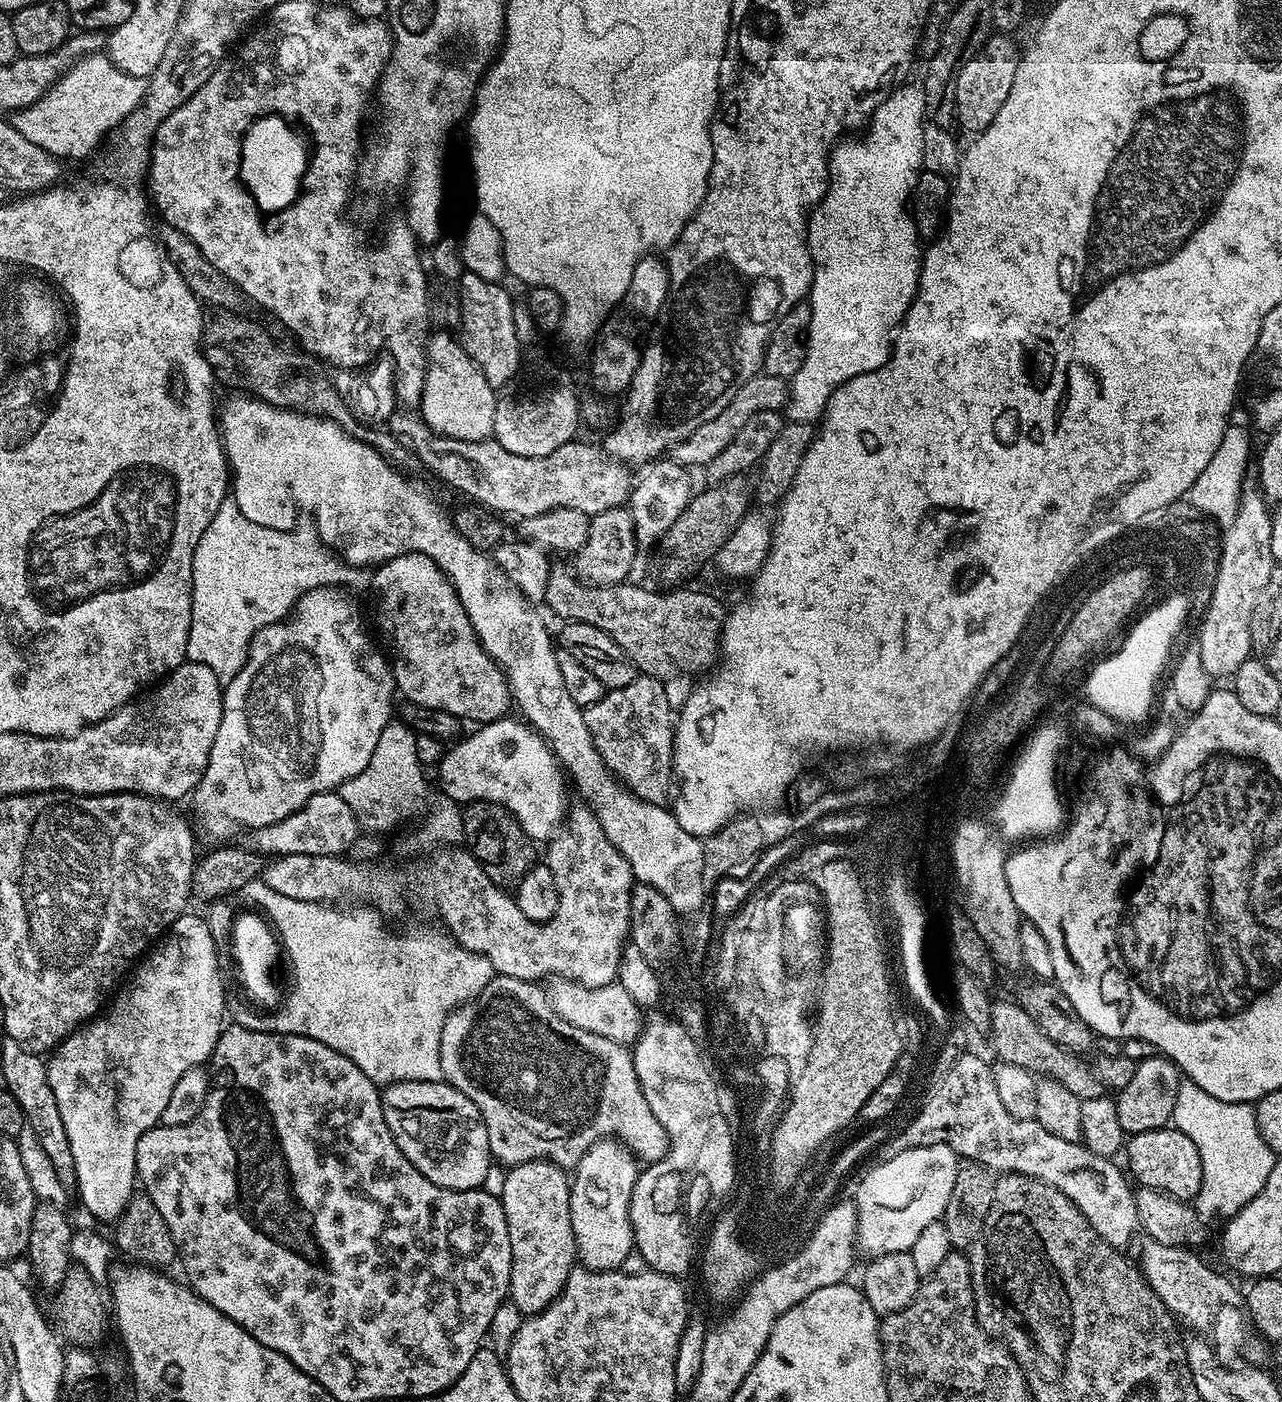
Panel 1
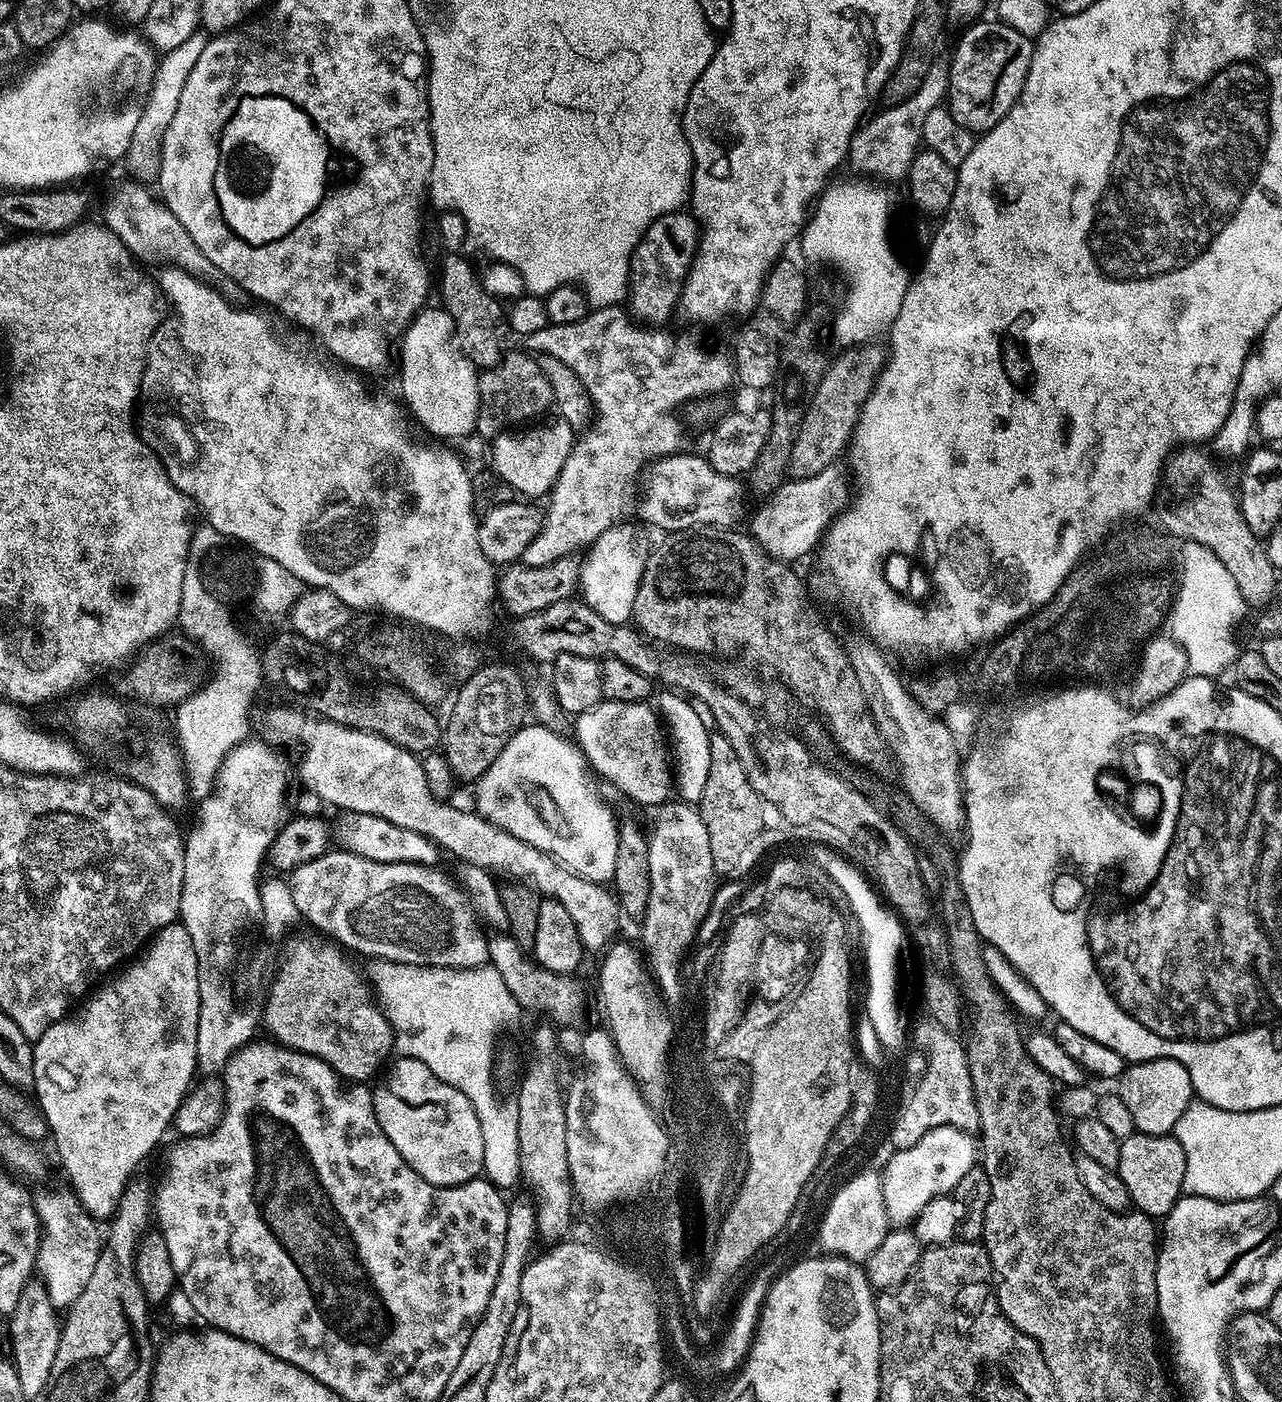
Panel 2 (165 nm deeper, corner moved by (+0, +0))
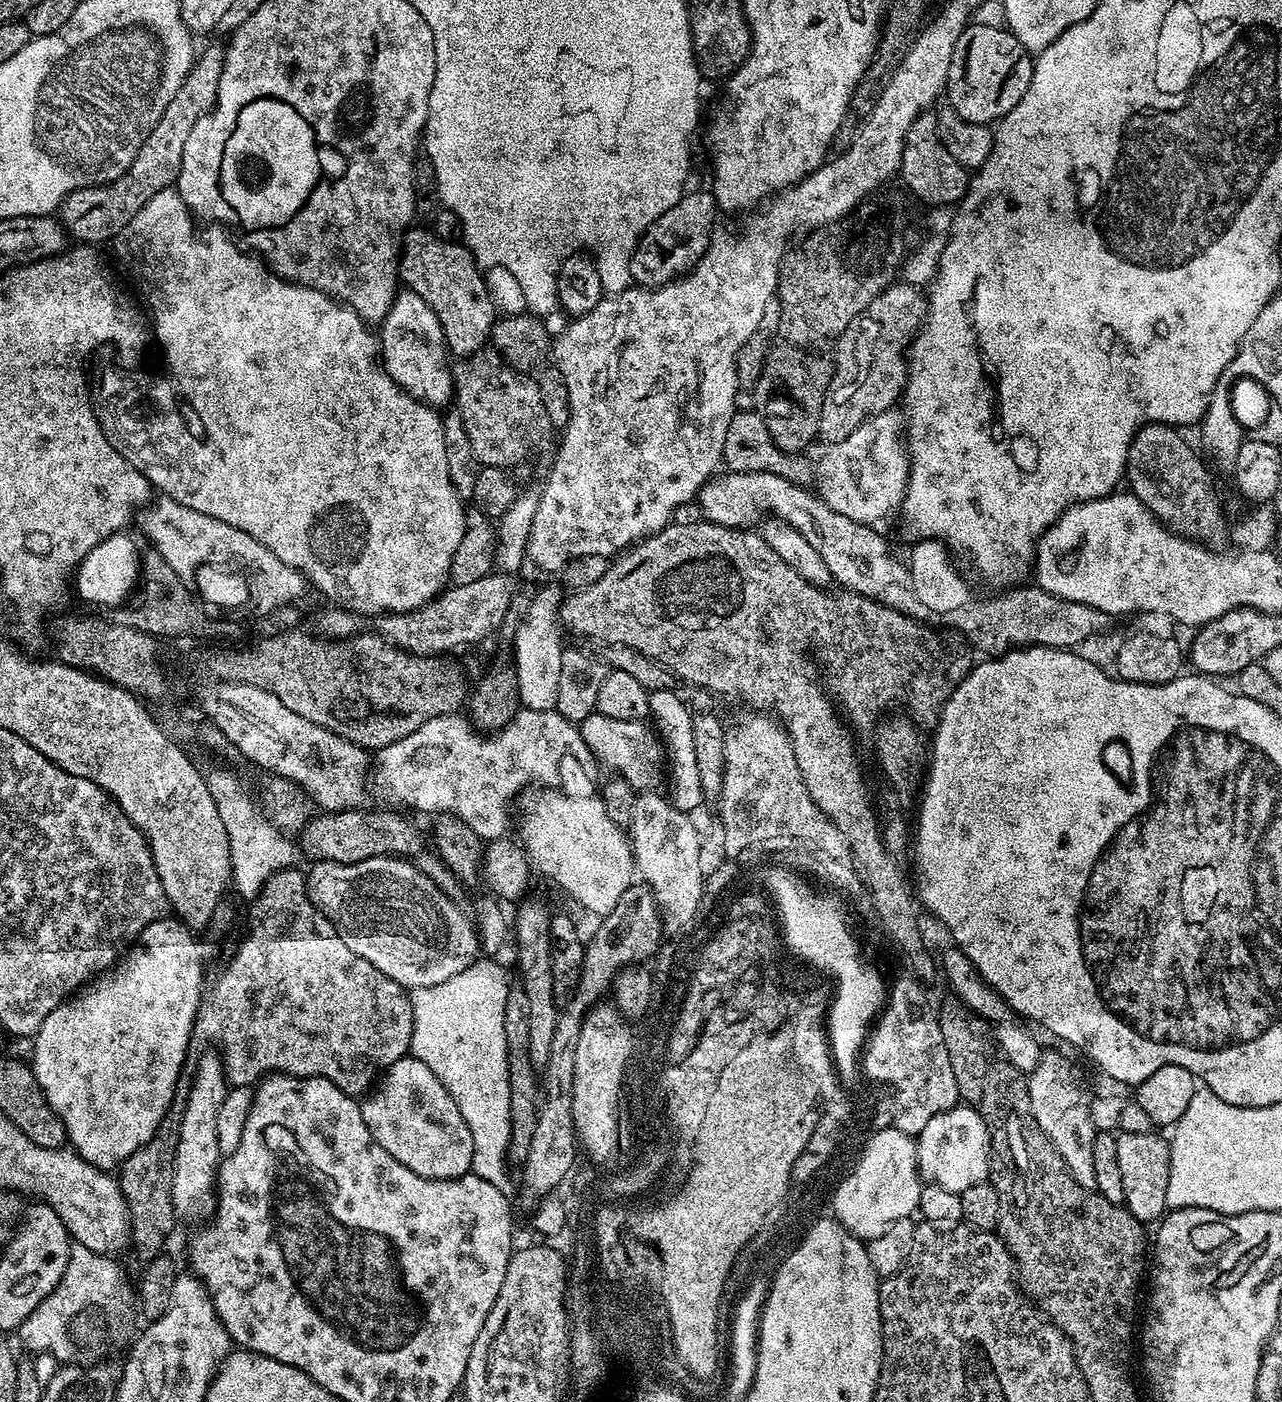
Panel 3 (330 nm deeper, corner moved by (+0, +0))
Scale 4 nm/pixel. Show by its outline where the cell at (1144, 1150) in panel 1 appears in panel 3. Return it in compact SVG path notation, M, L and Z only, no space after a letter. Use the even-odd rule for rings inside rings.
M1155 1131L1146 1134L1126 1134L1120 1132L1116 1137L1118 1142L1118 1167L1122 1173L1123 1205L1134 1218L1148 1226L1150 1222L1159 1221L1165 1215L1166 1186L1170 1182L1170 1154L1172 1149L1169 1141L1156 1136Z

